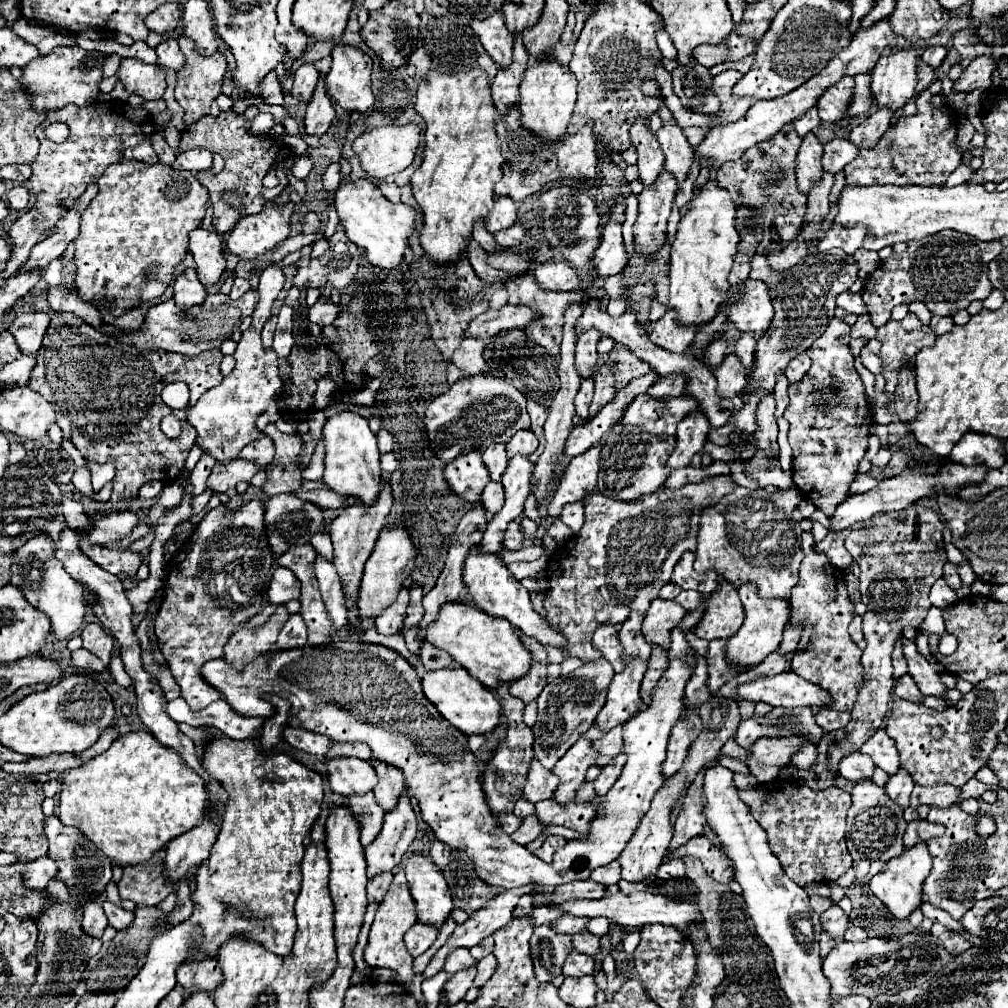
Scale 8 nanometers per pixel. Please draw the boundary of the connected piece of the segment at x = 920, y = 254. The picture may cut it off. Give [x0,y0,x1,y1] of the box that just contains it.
[862,235,1002,327]

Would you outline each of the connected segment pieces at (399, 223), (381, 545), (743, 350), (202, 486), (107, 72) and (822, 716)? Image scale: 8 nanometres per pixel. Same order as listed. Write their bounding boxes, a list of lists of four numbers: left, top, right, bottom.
[[336,179,416,269],[358,525,416,619],[734,335,756,371],[190,455,214,499],[104,55,120,77],[816,707,850,733]]

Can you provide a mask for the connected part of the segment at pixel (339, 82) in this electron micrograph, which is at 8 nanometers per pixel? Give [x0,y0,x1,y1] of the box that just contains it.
[326,45,374,113]

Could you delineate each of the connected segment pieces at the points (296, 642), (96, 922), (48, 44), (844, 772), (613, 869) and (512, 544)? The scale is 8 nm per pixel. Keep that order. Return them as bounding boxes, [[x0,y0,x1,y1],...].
[[276,613,306,651],[82,903,108,937],[12,19,76,55],[840,753,876,783],[590,861,622,887],[504,523,524,549]]

